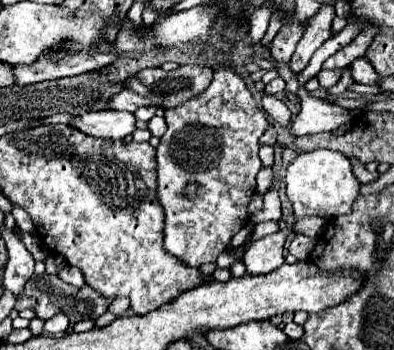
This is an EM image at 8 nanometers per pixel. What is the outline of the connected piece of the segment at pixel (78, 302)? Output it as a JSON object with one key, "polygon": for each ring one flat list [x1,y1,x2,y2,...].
{"polygon":[[41,274,41,276,31,276,29,278,29,282,25,284,25,288,23,288,23,292,17,296,19,300,21,298,35,298,37,300,37,304,35,304,35,308,33,308,33,312,37,314,37,318,41,318,41,320,49,320,49,318,53,318,55,314,65,314,73,324,75,322,79,322,79,320,97,320,105,310,107,310,107,306,113,302,111,298,105,298,105,296,101,296,95,288,91,288,91,286,83,286,83,288,77,288,77,286,71,286,71,284,67,284,67,282,63,282,57,274]]}

